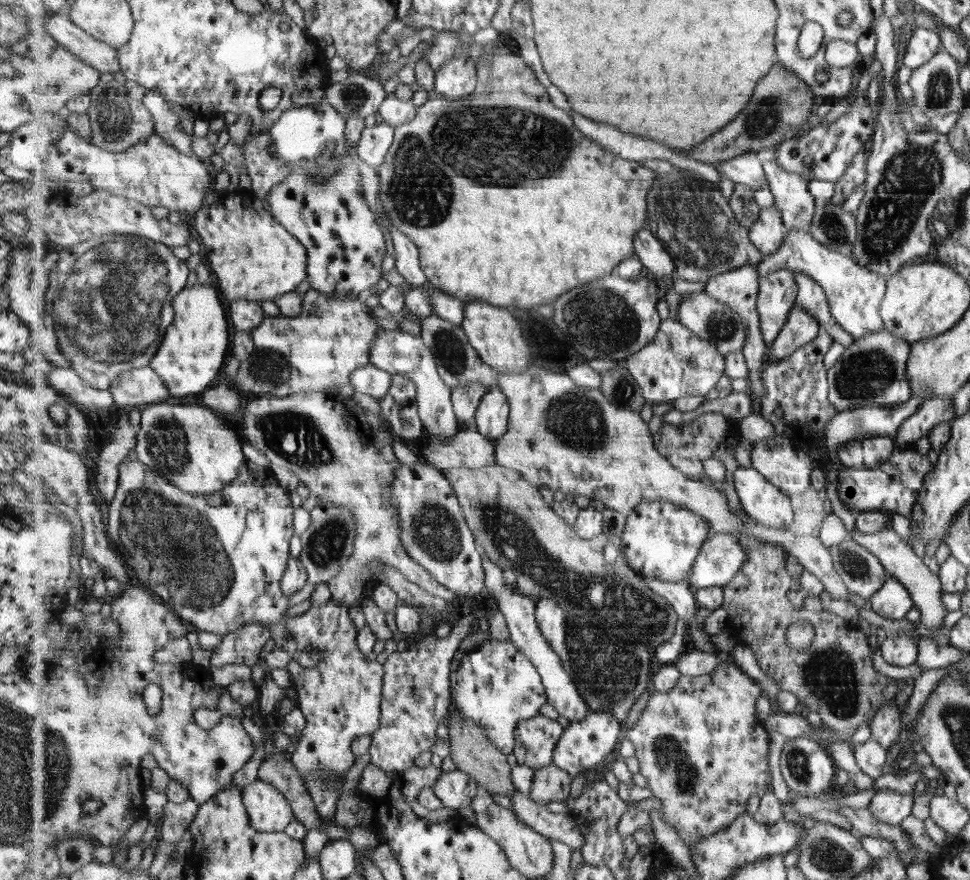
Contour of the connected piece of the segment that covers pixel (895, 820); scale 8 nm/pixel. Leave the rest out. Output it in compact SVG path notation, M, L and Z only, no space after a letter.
M891 790L877 791L867 809L877 821L889 826L898 826L901 820L911 815L913 796Z

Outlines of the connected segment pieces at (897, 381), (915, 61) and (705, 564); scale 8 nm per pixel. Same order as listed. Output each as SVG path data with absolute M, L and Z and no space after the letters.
M884 329L855 341L850 348L844 350L838 363L828 369L831 405L843 413L877 405L893 406L907 401L911 390L904 368L911 352L909 345Z
M915 27L905 47L902 58L903 66L913 71L926 64L937 52L939 43L938 33L922 27Z
M716 532L704 543L689 572L690 586L695 591L729 584L747 558L747 551L731 533Z

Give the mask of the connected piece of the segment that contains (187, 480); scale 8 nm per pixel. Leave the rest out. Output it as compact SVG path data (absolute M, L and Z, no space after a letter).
M170 402L147 405L145 408L142 408L141 411L141 430L137 432L137 444L135 444L135 448L133 448L137 454L136 459L143 462L143 464L149 464L157 474L161 474L162 477L165 477L168 481L173 483L175 486L178 486L186 493L207 495L223 490L231 481L234 481L235 478L240 475L240 466L243 465L246 460L245 454L243 454L244 442L242 435L239 430L235 431L228 428L227 426L229 426L229 424L224 424L222 419L223 418L220 414L206 406L181 406L181 404L173 405Z

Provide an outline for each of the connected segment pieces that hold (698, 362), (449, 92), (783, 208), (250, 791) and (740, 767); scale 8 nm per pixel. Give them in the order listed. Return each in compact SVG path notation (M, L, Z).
M671 319L663 321L653 342L627 358L624 365L636 378L649 404L663 404L685 396L705 399L726 374L726 357L718 348L689 331L681 321Z
M461 56L445 62L434 78L439 97L451 101L469 97L479 83L476 63Z
M774 157L765 160L763 164L769 188L775 198L775 206L782 212L788 232L810 232L816 211L815 198L809 192L809 180L812 178L785 170Z
M257 778L242 790L245 807L257 831L281 832L297 818L292 804L272 784Z
M731 661L722 663L715 672L703 676L682 675L678 685L669 692L655 691L640 718L627 731L627 738L637 748L640 774L645 777L654 797L662 803L661 817L673 825L690 848L706 836L721 833L739 815L746 813L753 796L765 797L773 782L769 764L769 734L765 722L759 721L755 706L764 694L755 679Z

